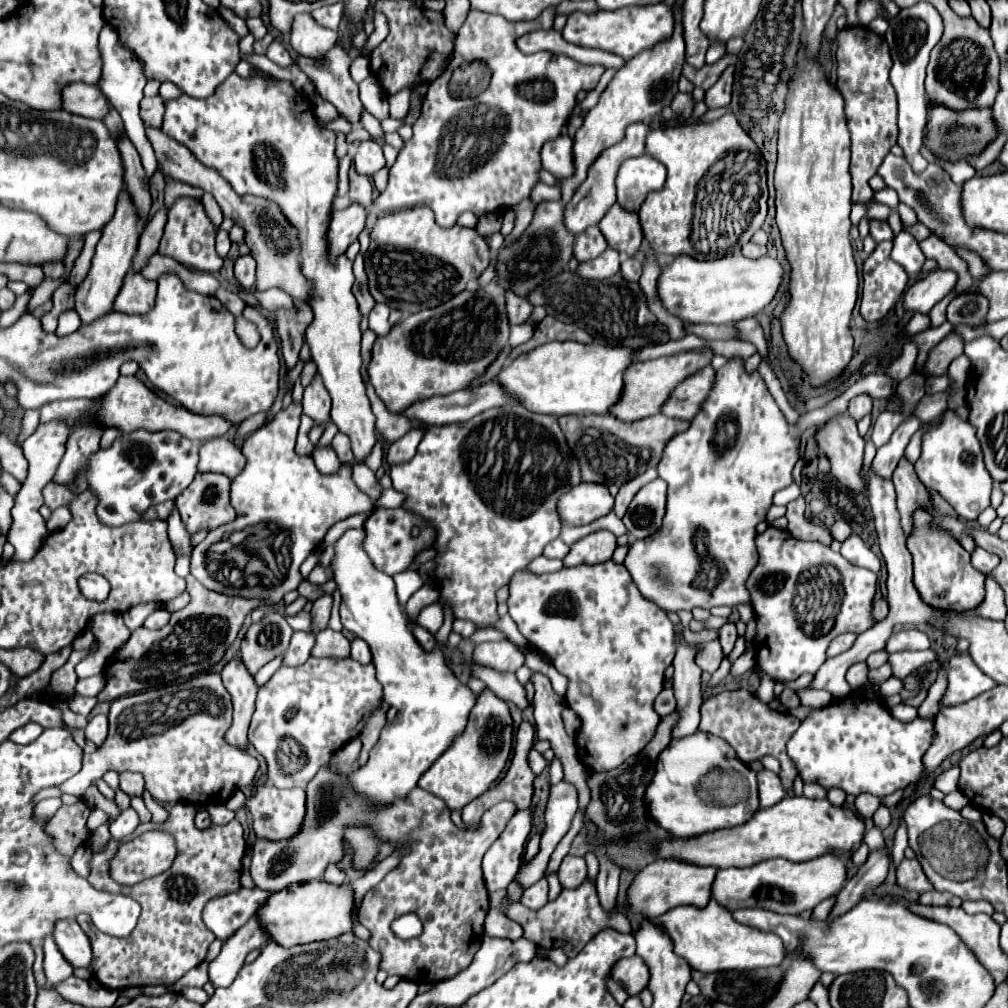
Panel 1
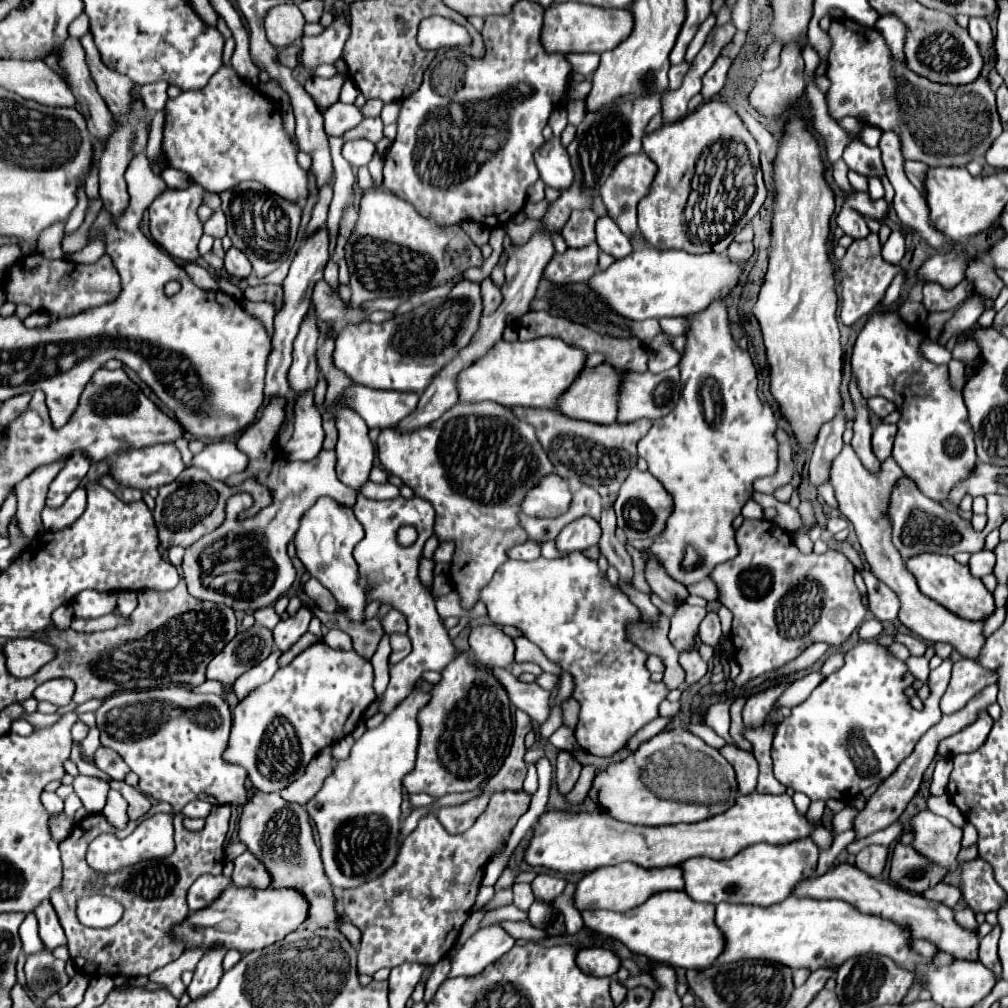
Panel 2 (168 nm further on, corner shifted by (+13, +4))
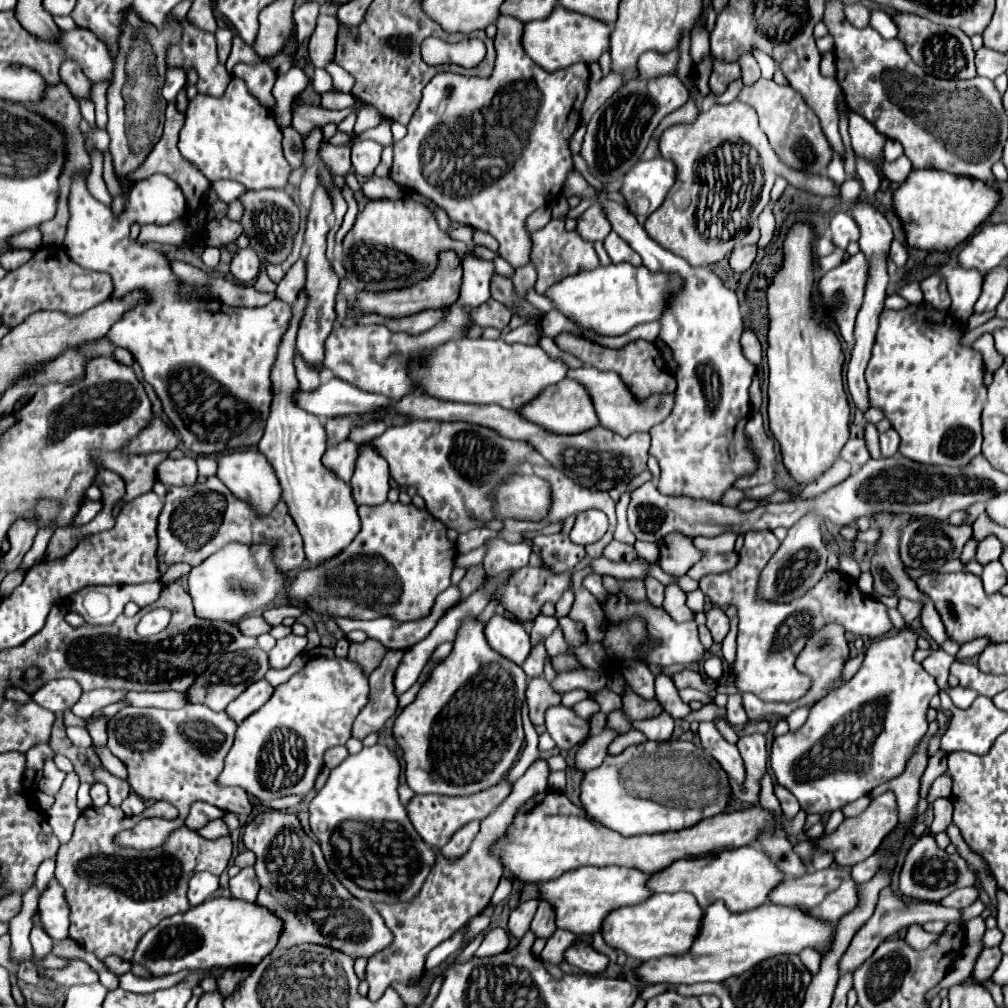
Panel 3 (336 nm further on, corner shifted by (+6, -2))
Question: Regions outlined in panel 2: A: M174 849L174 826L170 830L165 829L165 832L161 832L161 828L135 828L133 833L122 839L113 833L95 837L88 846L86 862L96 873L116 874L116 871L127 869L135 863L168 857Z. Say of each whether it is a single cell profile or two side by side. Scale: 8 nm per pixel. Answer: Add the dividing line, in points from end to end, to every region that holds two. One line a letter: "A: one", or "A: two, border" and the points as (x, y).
A: one

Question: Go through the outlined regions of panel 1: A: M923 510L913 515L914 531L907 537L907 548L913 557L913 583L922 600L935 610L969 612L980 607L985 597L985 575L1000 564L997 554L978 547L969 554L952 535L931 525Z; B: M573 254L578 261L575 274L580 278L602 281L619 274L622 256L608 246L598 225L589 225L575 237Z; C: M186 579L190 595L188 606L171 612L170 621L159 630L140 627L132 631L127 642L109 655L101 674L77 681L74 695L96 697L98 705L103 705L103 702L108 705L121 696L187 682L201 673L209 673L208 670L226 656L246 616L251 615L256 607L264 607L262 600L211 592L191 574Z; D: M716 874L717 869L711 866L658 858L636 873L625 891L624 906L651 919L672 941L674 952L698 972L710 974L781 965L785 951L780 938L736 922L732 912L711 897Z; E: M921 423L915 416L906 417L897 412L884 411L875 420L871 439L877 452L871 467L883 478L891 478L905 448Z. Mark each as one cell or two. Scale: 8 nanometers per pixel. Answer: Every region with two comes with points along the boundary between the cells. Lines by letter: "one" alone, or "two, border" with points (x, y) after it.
A: two, border (971, 554), (971, 563), (985, 574)
B: two, border (609, 247), (606, 247), (596, 257), (578, 263)
C: two, border (101, 672), (104, 685), (96, 696)
D: two, border (710, 896), (702, 906), (689, 903), (674, 905), (651, 919)
E: two, border (907, 417), (891, 434), (889, 439), (877, 447)

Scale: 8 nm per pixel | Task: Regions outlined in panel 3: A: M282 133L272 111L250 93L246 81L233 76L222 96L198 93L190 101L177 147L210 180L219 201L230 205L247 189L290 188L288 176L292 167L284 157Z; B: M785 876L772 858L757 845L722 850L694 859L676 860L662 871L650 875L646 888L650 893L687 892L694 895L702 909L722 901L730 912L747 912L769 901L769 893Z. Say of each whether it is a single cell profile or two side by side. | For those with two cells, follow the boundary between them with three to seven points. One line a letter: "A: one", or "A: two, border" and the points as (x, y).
A: two, border (211, 183), (222, 178), (233, 179), (242, 183), (247, 188)
B: one

